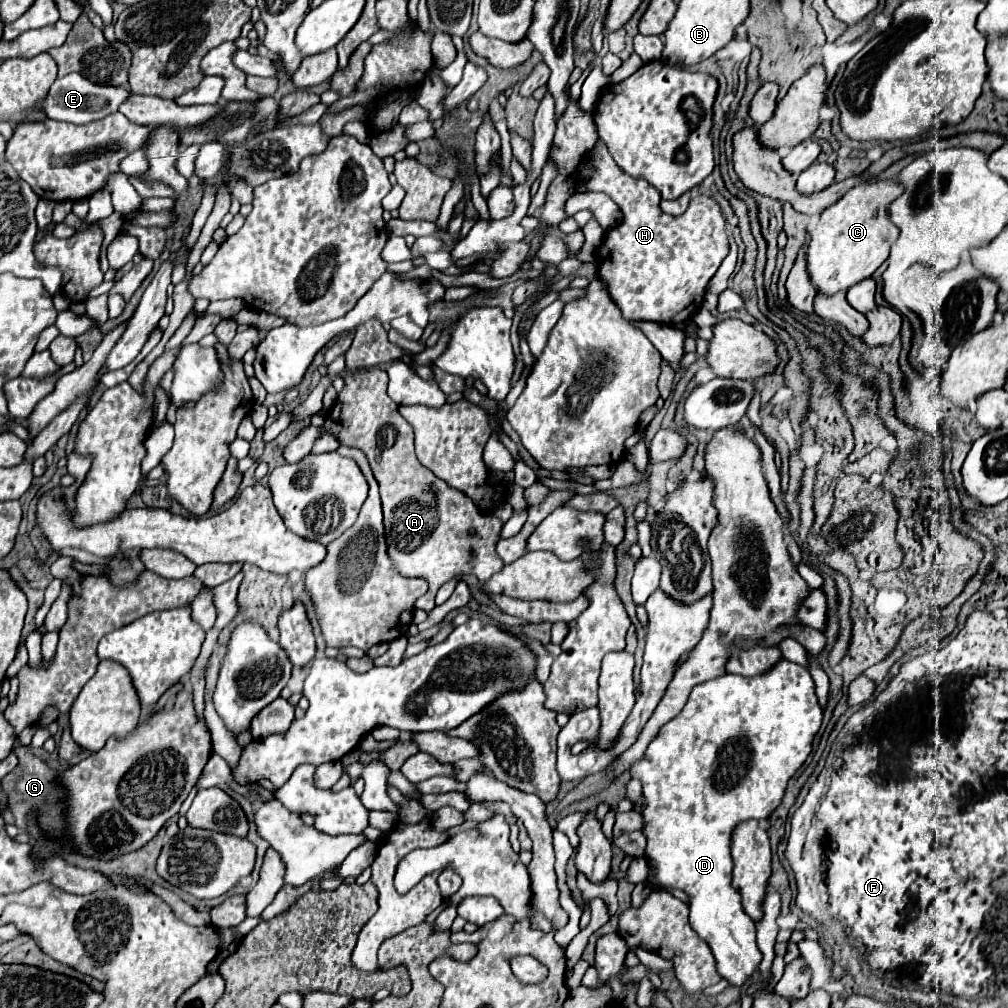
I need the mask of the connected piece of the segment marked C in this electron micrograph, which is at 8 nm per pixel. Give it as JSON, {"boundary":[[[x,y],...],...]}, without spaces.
{"boundary":[[[878,179],[852,187],[840,201],[826,209],[810,231],[806,261],[810,281],[826,295],[848,291],[858,281],[870,277],[888,257],[890,245],[898,239],[898,227],[888,219],[890,203],[902,195],[898,179]]]}

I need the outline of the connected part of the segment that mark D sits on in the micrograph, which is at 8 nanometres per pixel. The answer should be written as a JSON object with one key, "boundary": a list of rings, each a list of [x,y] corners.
{"boundary":[[[782,659],[760,677],[722,675],[696,685],[684,709],[660,729],[656,739],[648,745],[646,757],[630,769],[630,775],[642,781],[648,801],[642,811],[646,821],[642,831],[648,837],[646,857],[652,865],[658,865],[658,877],[664,885],[682,889],[690,895],[690,925],[710,945],[718,975],[732,987],[742,987],[760,963],[756,925],[742,911],[738,891],[730,885],[730,839],[734,827],[746,819],[764,821],[776,811],[788,781],[810,755],[820,725],[822,709],[808,669]]]}

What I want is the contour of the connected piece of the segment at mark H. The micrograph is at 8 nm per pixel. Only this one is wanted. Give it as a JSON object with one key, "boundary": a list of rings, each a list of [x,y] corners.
{"boundary":[[[598,141],[592,153],[580,163],[578,171],[572,179],[584,181],[590,191],[602,191],[612,197],[612,201],[624,213],[624,221],[604,233],[604,241],[600,247],[600,261],[598,261],[598,277],[606,281],[610,297],[622,309],[622,315],[632,321],[656,321],[656,323],[672,323],[672,325],[686,325],[692,317],[700,311],[706,285],[718,271],[720,263],[726,259],[730,245],[728,245],[728,223],[726,217],[714,197],[701,194],[690,201],[686,213],[672,217],[660,211],[660,193],[650,187],[644,179],[634,179],[626,175],[610,157],[606,145]]]}

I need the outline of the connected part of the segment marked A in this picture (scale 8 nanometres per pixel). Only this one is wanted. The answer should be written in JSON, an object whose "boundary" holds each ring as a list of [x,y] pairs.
{"boundary":[[[377,367],[346,373],[344,389],[338,393],[324,429],[336,435],[342,445],[366,453],[380,485],[388,555],[404,577],[424,577],[430,583],[428,593],[416,603],[418,609],[430,611],[436,606],[436,591],[446,581],[462,575],[476,575],[478,581],[486,581],[504,567],[496,553],[502,521],[478,513],[470,497],[448,487],[416,459],[414,431],[388,397],[388,381],[387,372]]]}

